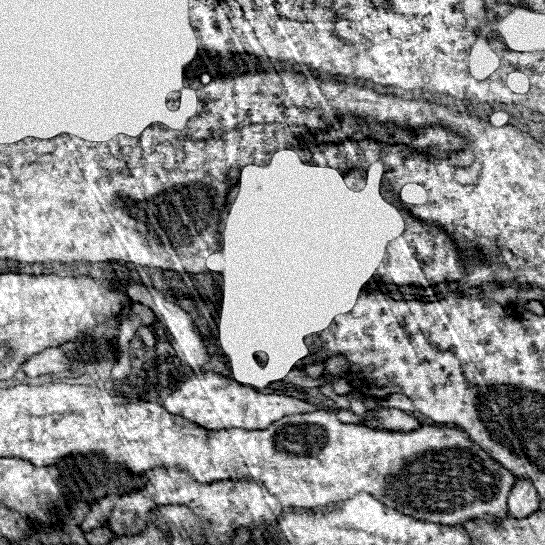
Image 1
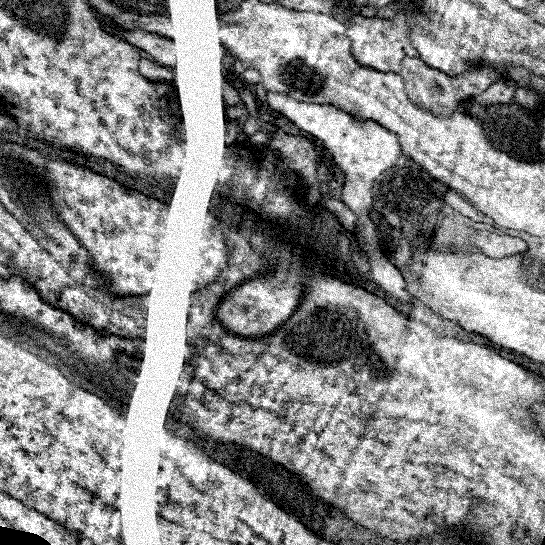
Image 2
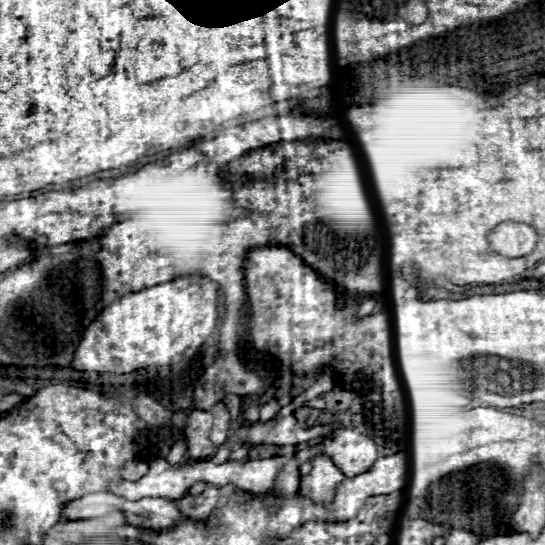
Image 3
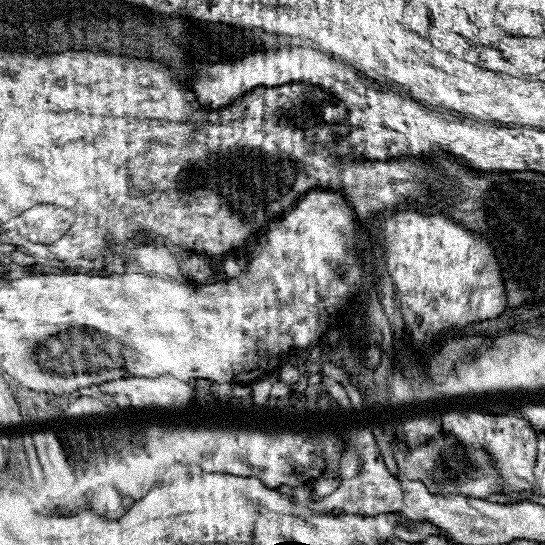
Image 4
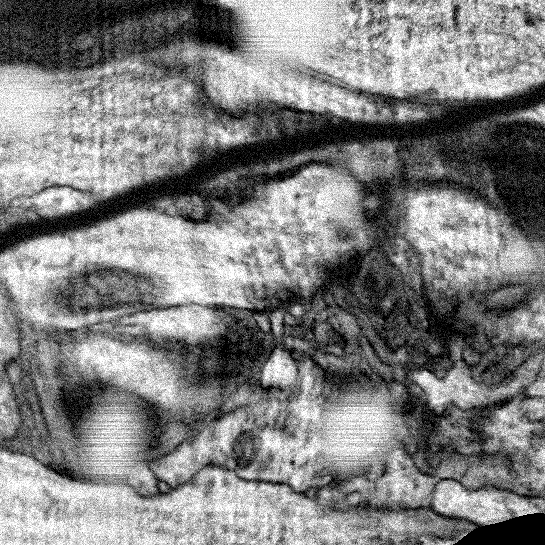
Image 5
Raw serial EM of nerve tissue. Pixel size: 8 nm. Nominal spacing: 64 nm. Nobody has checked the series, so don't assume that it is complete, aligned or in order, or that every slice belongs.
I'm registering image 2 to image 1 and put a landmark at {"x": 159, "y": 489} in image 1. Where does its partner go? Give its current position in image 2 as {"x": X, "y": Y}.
{"x": 443, "y": 87}

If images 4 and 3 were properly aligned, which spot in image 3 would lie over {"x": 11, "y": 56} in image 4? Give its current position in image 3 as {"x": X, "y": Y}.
{"x": 519, "y": 86}

